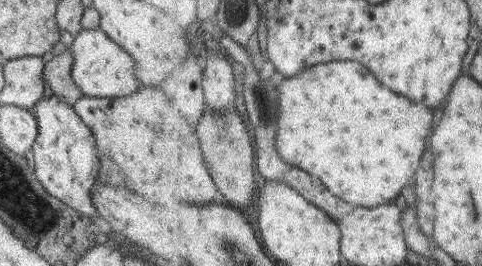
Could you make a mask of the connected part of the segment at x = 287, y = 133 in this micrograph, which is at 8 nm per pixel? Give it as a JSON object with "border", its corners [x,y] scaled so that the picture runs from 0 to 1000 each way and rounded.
{"border":[[[691,229],[649,244],[633,267],[633,278],[616,278],[608,289],[585,293],[583,308],[583,489],[579,489],[579,564],[587,579],[587,594],[612,624],[624,624],[629,639],[641,639],[645,654],[666,662],[683,707],[716,744],[720,759],[737,767],[737,774],[757,774],[778,782],[790,767],[803,767],[811,752],[820,752],[824,737],[832,737],[832,722],[840,714],[844,692],[857,684],[857,669],[865,662],[865,647],[857,647],[857,632],[869,632],[878,617],[878,586],[890,556],[890,496],[898,496],[898,421],[890,421],[890,406],[882,406],[878,391],[861,391],[853,368],[832,361],[824,346],[815,346],[811,331],[799,331],[799,316],[790,316],[790,301],[782,301],[782,286],[763,259],[753,229]]]}

